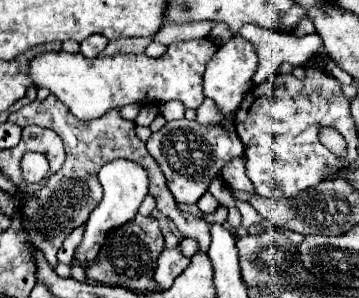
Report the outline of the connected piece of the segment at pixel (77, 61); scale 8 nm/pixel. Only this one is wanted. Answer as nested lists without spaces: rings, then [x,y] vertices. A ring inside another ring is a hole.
[[[210,38],[170,44],[160,58],[148,58],[146,54],[116,54],[84,58],[82,54],[68,52],[44,52],[30,62],[30,78],[38,88],[48,88],[64,102],[64,106],[78,120],[94,120],[108,110],[122,108],[126,104],[164,104],[180,100],[186,108],[198,108],[204,100],[202,76],[206,64],[216,54],[218,44]]]

